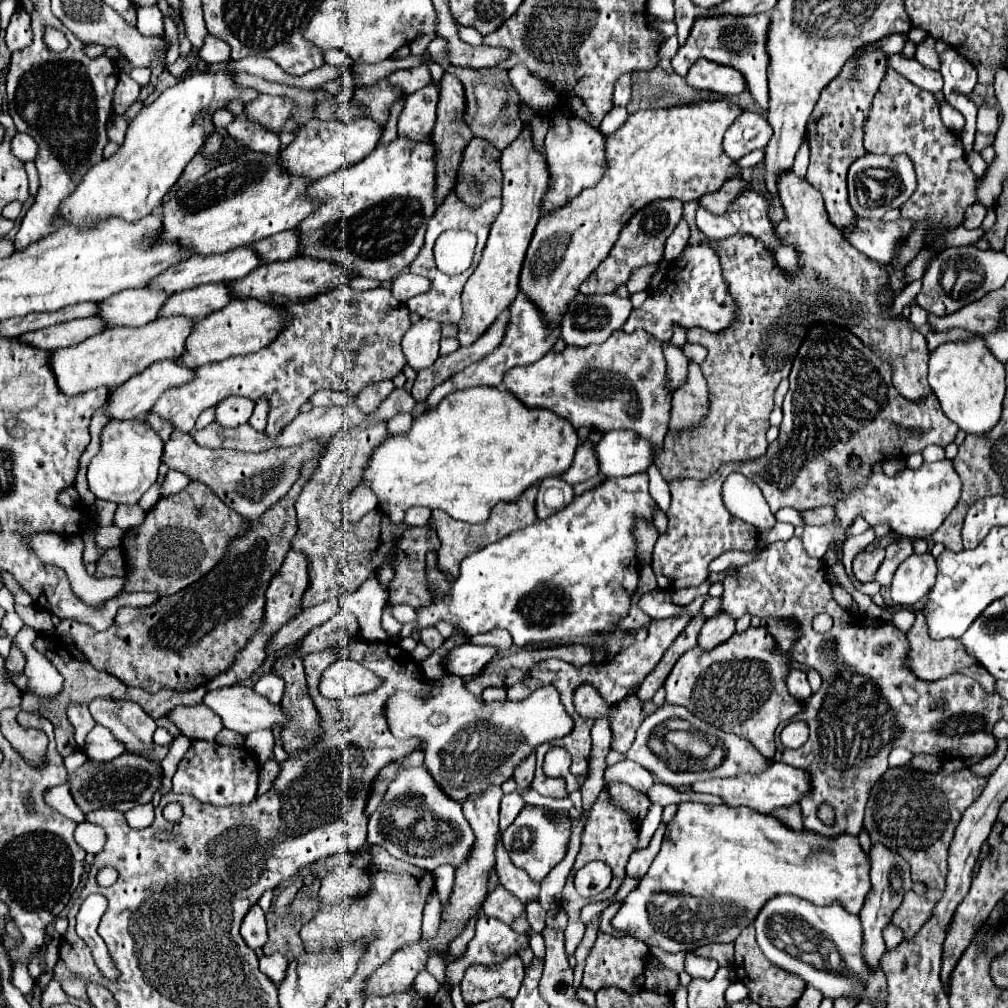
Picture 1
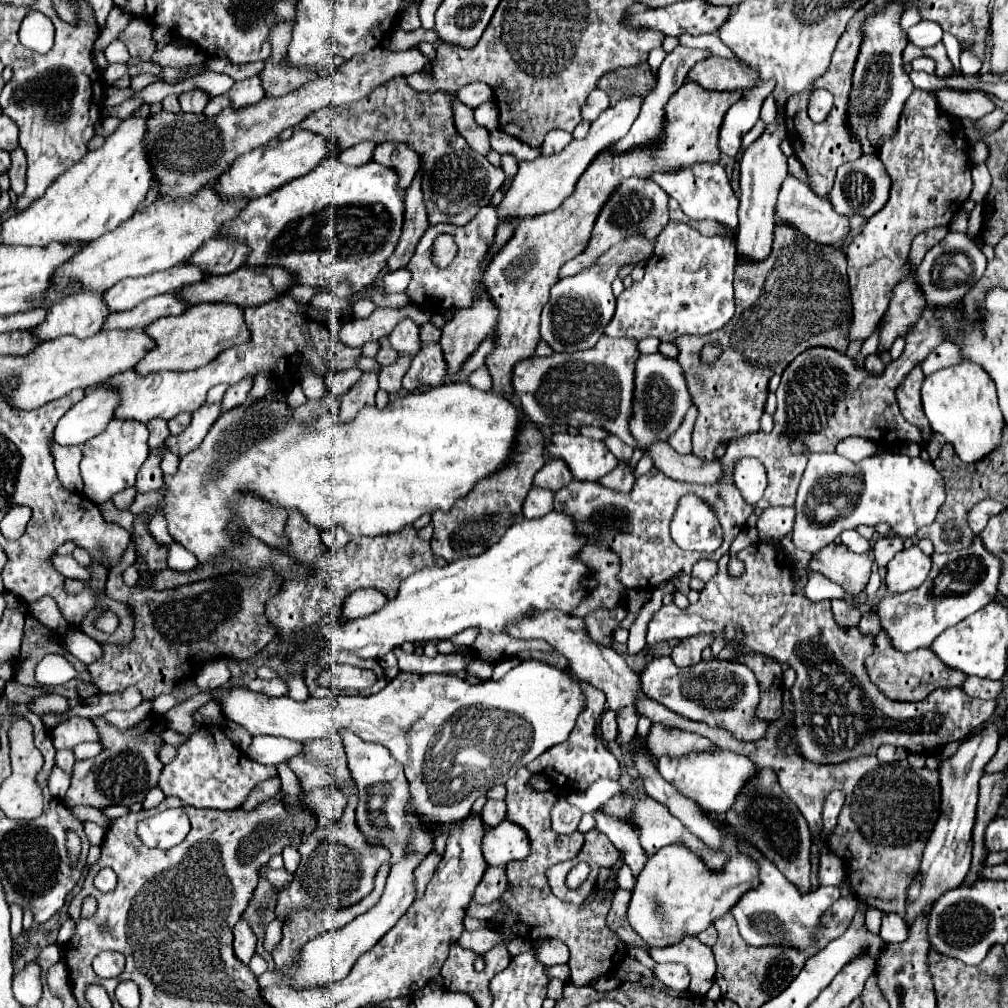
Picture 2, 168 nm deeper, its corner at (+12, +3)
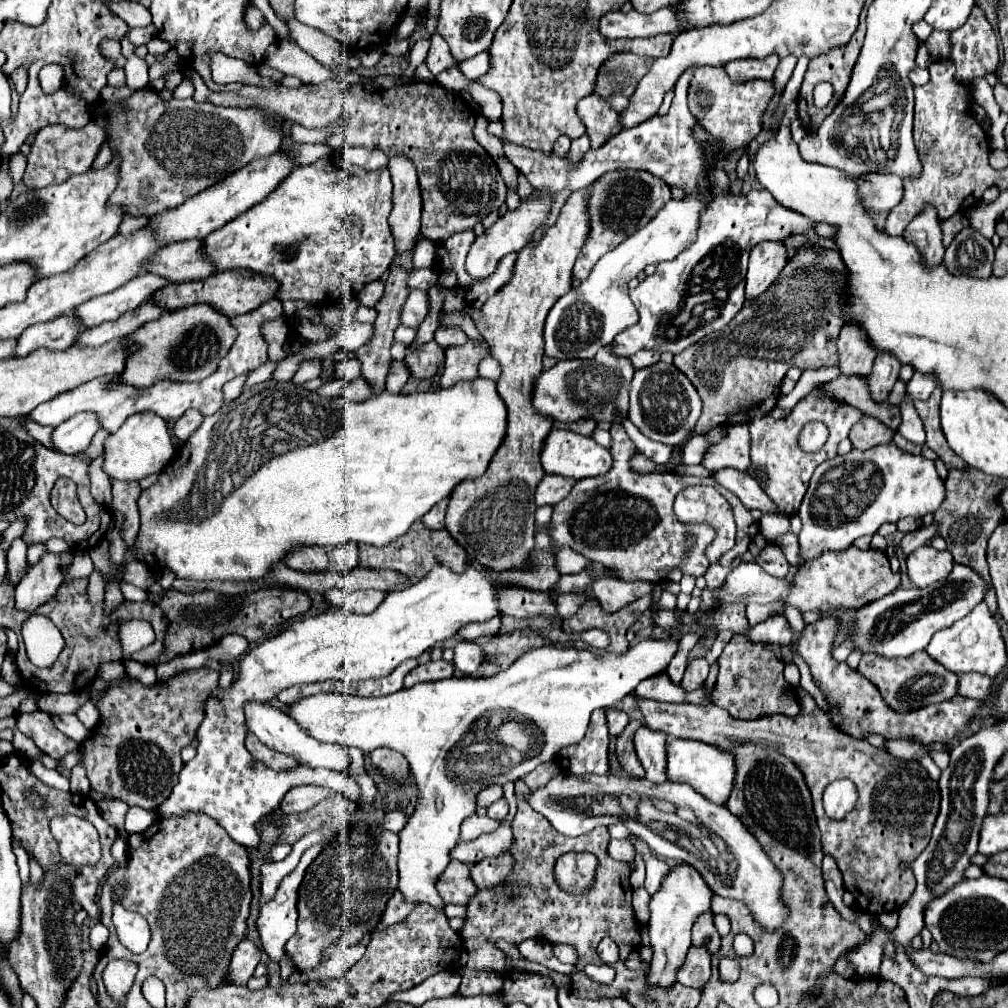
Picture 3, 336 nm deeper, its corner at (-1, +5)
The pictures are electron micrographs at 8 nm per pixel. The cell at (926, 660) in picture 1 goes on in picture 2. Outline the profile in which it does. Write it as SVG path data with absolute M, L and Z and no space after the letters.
M880 632L874 638L874 652L864 660L864 666L866 666L870 680L878 686L878 690L894 702L920 702L928 694L932 694L936 688L962 686L962 682L966 678L964 674L954 676L954 670L946 668L934 656L934 652L930 652L928 648L920 648L920 650L914 650L908 654L894 652L894 648L890 648L890 640L886 640L884 632Z

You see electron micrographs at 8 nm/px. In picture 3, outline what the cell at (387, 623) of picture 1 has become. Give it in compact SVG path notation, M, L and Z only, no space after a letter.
M437 660L437 662L427 662L417 666L415 670L411 670L411 674L407 674L405 678L405 688L419 684L419 682L433 682L433 680L441 680L441 678L451 678L453 676L453 662L447 660Z

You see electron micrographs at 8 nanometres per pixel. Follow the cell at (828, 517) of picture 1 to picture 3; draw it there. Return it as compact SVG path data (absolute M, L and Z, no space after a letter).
M775 512L775 514L763 514L761 522L759 522L761 534L765 536L767 542L773 542L777 536L787 534L791 528L791 518L783 512Z

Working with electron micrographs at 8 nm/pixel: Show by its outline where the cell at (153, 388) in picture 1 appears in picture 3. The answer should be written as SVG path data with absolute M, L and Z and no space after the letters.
M91 412L75 414L75 418L69 418L53 430L53 444L57 452L63 454L83 452L99 428L99 418L95 418Z

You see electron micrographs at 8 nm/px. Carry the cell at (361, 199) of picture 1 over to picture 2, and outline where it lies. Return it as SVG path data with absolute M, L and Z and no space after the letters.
M334 158L322 160L306 176L294 178L278 190L254 198L246 208L226 222L218 236L244 242L250 252L246 266L282 266L286 268L296 284L316 286L320 292L328 292L340 282L350 282L352 294L372 284L382 268L386 268L388 256L394 252L404 220L404 202L396 190L398 178L392 168L382 168L378 162L352 168Z

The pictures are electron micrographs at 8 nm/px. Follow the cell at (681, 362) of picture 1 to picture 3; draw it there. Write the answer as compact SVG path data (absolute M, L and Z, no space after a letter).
M657 362L655 366L647 366L637 370L631 386L631 406L629 420L651 440L677 446L685 442L699 420L701 414L701 398L691 384L691 380L677 370L673 364Z

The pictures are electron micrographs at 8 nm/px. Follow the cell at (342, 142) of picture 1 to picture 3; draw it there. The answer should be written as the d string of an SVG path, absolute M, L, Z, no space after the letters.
M279 152L269 154L267 158L255 158L255 162L243 166L243 170L229 174L223 182L217 182L215 186L199 192L197 196L189 198L185 204L181 204L175 210L167 210L155 218L151 218L149 226L153 226L159 232L159 238L163 242L181 242L181 240L191 240L191 238L205 238L219 226L231 222L251 206L259 204L267 194L271 194L283 178L287 178L287 172L295 170L299 166L291 166L287 158L279 158Z

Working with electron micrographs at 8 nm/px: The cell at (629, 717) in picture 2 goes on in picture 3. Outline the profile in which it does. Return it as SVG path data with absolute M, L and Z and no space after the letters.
M629 720L627 728L623 730L623 734L617 738L617 756L619 756L619 762L623 766L623 770L635 778L643 778L645 776L645 770L635 754L635 746L633 746L633 736L635 736L635 730L641 726L639 720Z

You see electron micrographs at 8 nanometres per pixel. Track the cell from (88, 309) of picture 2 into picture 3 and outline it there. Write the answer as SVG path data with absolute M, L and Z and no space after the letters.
M63 314L63 318L55 318L55 322L43 322L43 324L35 324L31 328L27 328L19 340L17 340L17 350L13 356L27 356L37 348L49 348L49 350L67 350L71 348L77 338L79 332L83 334L85 330L79 330L79 322L75 322L75 314Z

